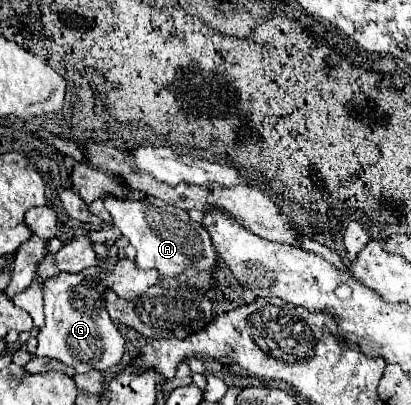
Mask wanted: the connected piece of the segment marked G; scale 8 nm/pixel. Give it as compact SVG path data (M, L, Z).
M88 267L80 273L60 273L44 283L44 315L46 315L46 325L38 333L38 349L36 355L40 357L50 357L58 359L70 367L76 369L76 373L88 373L92 369L96 371L106 371L114 365L118 365L124 357L124 339L118 331L118 327L112 323L108 311L106 311L106 301L104 301L104 291L106 285L100 281L100 271L102 267Z

